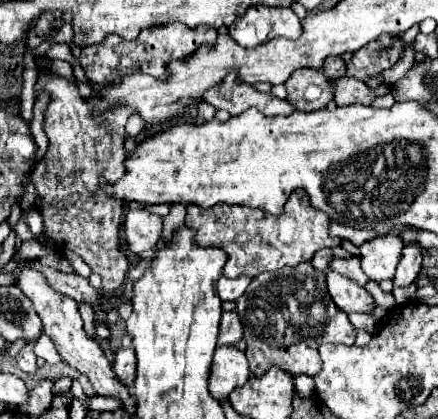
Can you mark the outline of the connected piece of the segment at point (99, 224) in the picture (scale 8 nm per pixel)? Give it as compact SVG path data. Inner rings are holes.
M42 65L36 95L40 91L48 91L52 99L44 119L44 131L50 145L30 175L38 193L34 209L44 219L44 235L52 241L52 247L62 253L78 253L90 269L102 277L102 287L114 291L124 285L130 269L130 259L122 253L118 241L124 201L106 195L106 191L100 189L100 179L106 177L114 183L126 175L124 135L110 133L110 129L124 129L128 117L136 111L131 107L118 107L118 111L110 111L110 127L102 127L102 123L90 115L90 107L86 107L86 99L80 97L78 87L72 81L46 71Z

